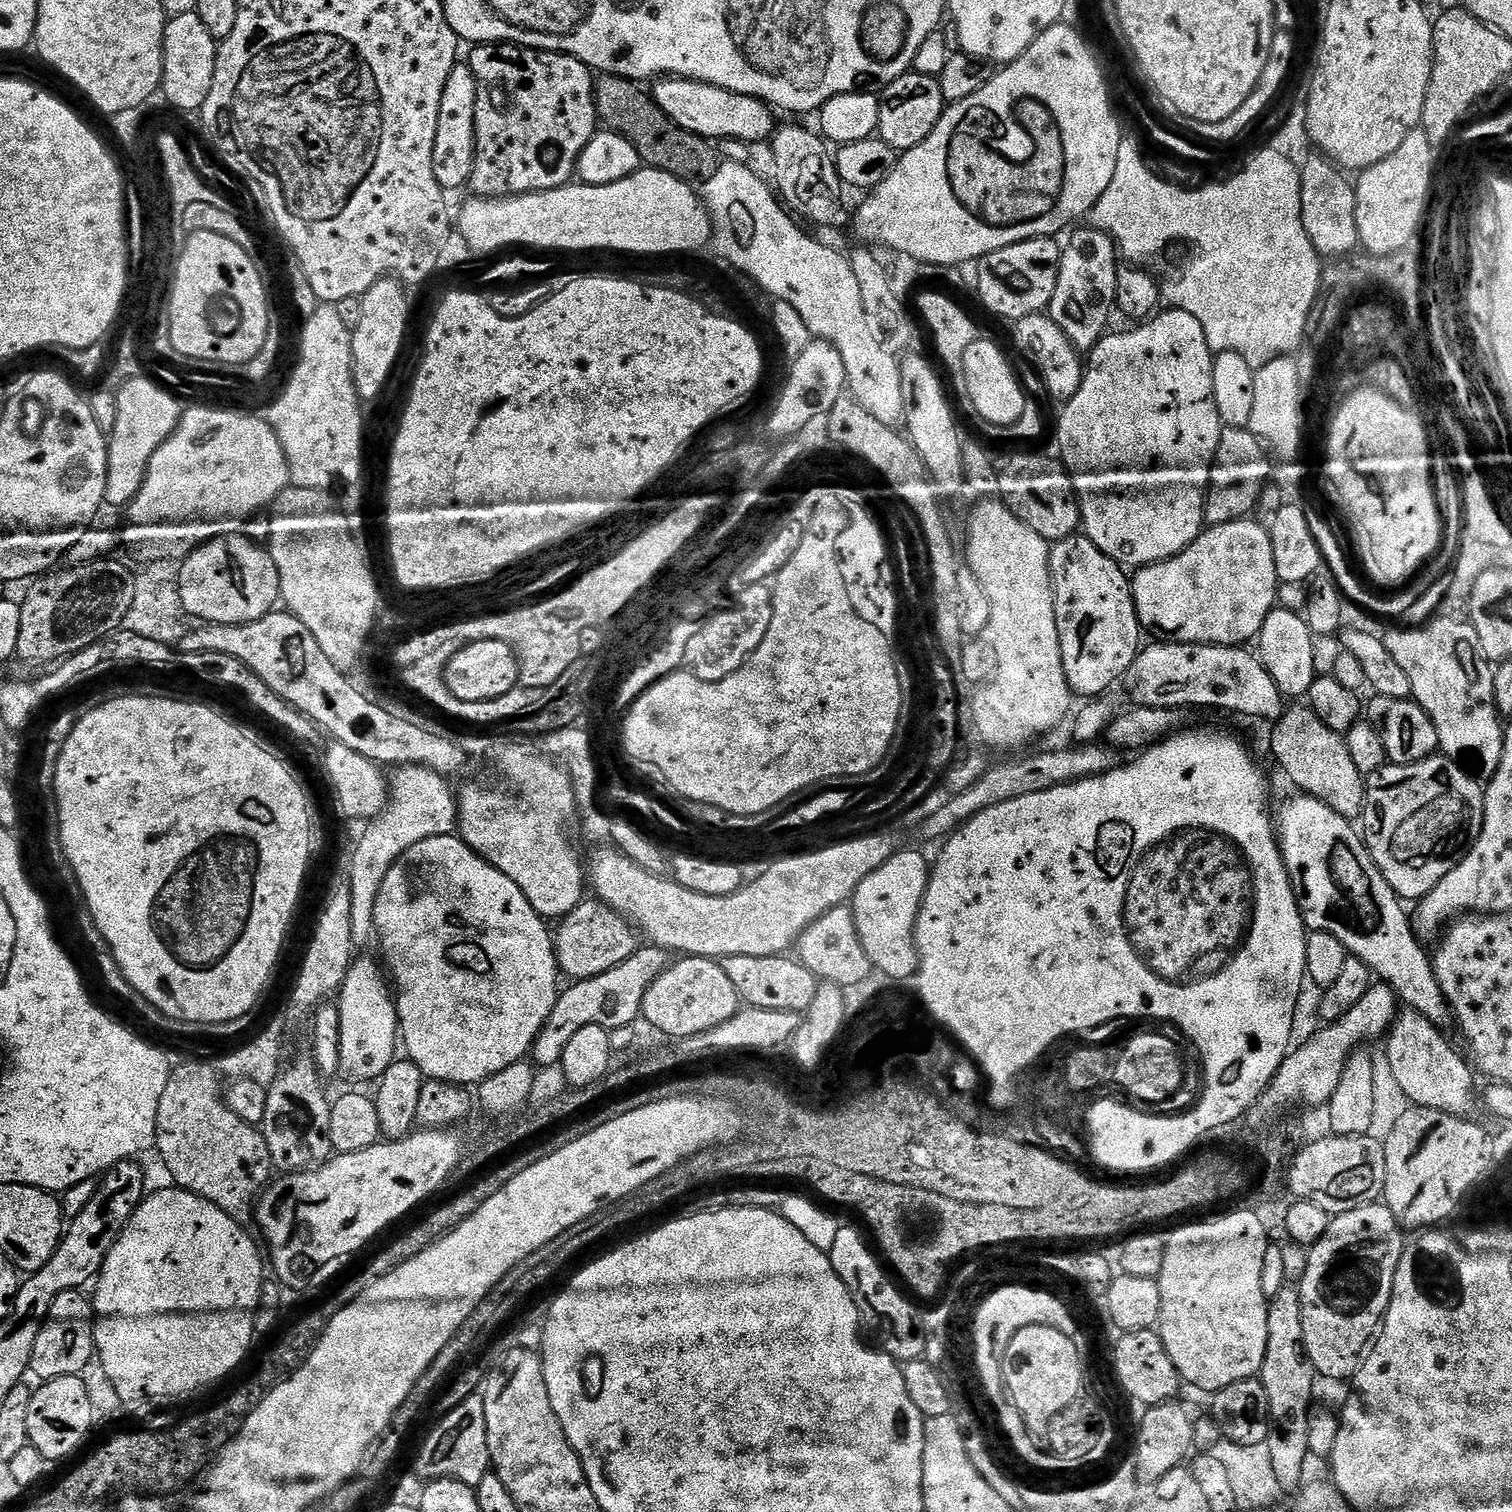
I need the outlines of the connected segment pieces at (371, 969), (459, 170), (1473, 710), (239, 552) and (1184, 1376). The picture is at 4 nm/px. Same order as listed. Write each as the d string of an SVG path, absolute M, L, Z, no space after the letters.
M353 959L338 993L341 1018L340 1072L353 1076L356 1080L372 1080L371 1082L379 1081L392 1061L397 1059L400 1030L400 1020L396 1017L396 1001L386 983L381 965L377 964L372 960Z
M458 62L446 78L446 90L442 90L442 107L438 110L438 134L434 134L434 178L445 190L460 188L469 183L476 157L476 135L474 134L474 106L476 105L476 79L467 62Z
M1436 616L1425 624L1408 628L1408 631L1392 630L1382 639L1394 662L1409 675L1411 697L1434 722L1441 753L1462 766L1474 766L1480 770L1481 777L1490 778L1501 762L1504 726L1499 722L1500 713L1496 706L1495 671L1483 654L1479 636L1472 624Z
M243 534L219 536L217 540L206 541L205 544L200 545L192 553L184 557L180 564L180 593L182 594L182 606L184 607L185 613L189 617L197 616L197 621L210 624L245 624L246 622L254 622L277 607L278 601L280 600L280 575L278 574L278 566L274 562L272 553L268 551L267 547L255 544L247 536Z
M1255 1211L1228 1212L1217 1220L1188 1224L1164 1245L1164 1261L1158 1277L1160 1285L1160 1323L1158 1331L1170 1362L1185 1385L1193 1384L1207 1394L1215 1394L1234 1382L1259 1377L1266 1358L1268 1341L1268 1301L1262 1294L1262 1262L1270 1241Z

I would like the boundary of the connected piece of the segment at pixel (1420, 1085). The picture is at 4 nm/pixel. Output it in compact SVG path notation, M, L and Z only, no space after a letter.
M1411 1010L1401 1011L1386 1033L1386 1041L1388 1040L1386 1065L1393 1072L1395 1081L1402 1088L1402 1093L1415 1107L1433 1108L1434 1110L1449 1112L1455 1116L1467 1117L1471 1113L1468 1111L1475 1104L1478 1104L1477 1093L1476 1096L1472 1093L1472 1076L1474 1077L1474 1072L1469 1061L1463 1055L1460 1057L1448 1045L1448 1040L1444 1035L1445 1033L1441 1029L1434 1027L1426 1018L1422 1018L1422 1014Z

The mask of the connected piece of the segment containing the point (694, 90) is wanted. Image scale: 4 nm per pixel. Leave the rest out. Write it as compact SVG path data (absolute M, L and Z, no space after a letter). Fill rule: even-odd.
M679 76L657 79L652 86L650 95L653 102L675 124L682 126L682 130L701 136L703 140L717 142L722 139L740 139L756 146L759 140L767 141L773 135L773 109L758 98L722 90L722 86L710 86L706 82L681 80Z

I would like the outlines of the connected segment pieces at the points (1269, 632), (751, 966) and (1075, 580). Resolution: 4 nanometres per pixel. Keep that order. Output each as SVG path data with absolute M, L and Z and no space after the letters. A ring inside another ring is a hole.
M1283 606L1274 608L1263 622L1262 630L1256 639L1257 656L1264 669L1274 678L1278 690L1287 699L1300 699L1307 692L1318 675L1316 658L1314 656L1314 635L1303 615L1298 615Z
M735 954L719 961L722 970L737 988L737 994L745 1005L762 1010L786 1010L807 1013L810 1002L814 1002L817 978L805 964L791 955L770 957Z
M1083 534L1075 536L1067 536L1061 540L1055 541L1051 545L1050 555L1048 557L1050 566L1052 567L1052 589L1054 590L1054 610L1056 611L1056 621L1058 622L1058 642L1062 646L1062 670L1066 674L1066 682L1072 687L1073 693L1077 697L1083 698L1100 698L1105 695L1104 692L1116 679L1127 677L1128 667L1136 661L1136 655L1140 652L1142 647L1142 629L1140 626L1140 619L1136 613L1134 606L1134 598L1132 597L1132 586L1130 583L1130 576L1121 565L1114 563L1112 559L1106 554L1102 554L1102 550L1098 550L1098 546L1094 546L1094 542L1090 542L1090 538Z

